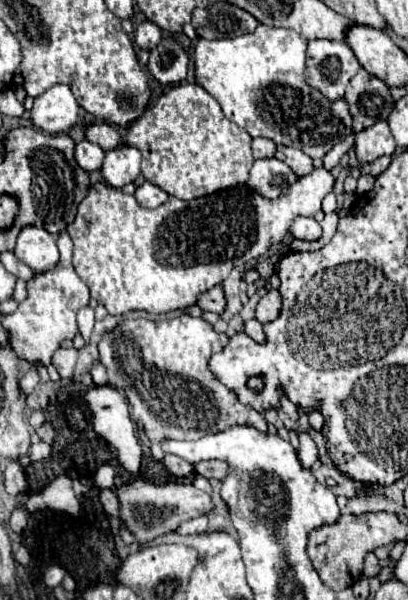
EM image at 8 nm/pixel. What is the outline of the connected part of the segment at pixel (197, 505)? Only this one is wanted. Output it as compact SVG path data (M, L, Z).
M137 479L129 485L119 487L117 497L119 497L119 519L123 519L125 525L129 527L129 531L133 531L137 535L139 543L151 541L159 535L175 531L181 521L207 515L215 507L211 495L195 489L191 483L155 485L155 483Z

